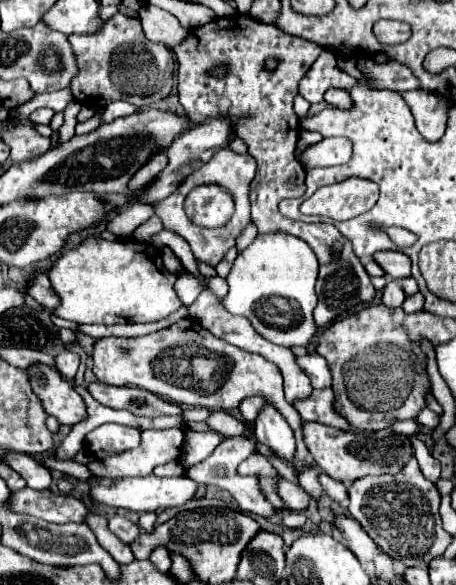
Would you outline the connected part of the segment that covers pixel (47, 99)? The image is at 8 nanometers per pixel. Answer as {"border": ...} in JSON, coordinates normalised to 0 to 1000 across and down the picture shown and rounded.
{"border":[[[154,154],[79,161],[66,174],[57,174],[57,178],[44,181],[44,195],[48,195],[48,198],[66,198],[75,188],[83,188],[83,185],[92,185],[92,181],[105,181],[105,185],[114,185],[114,188],[123,188],[123,191],[136,191],[136,188],[149,181],[149,174],[158,174]]]}

